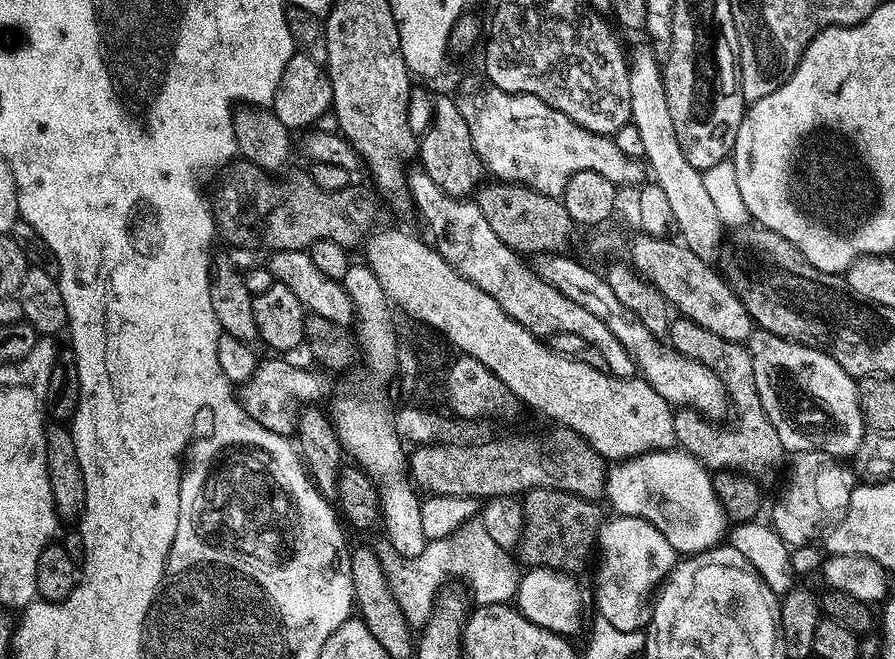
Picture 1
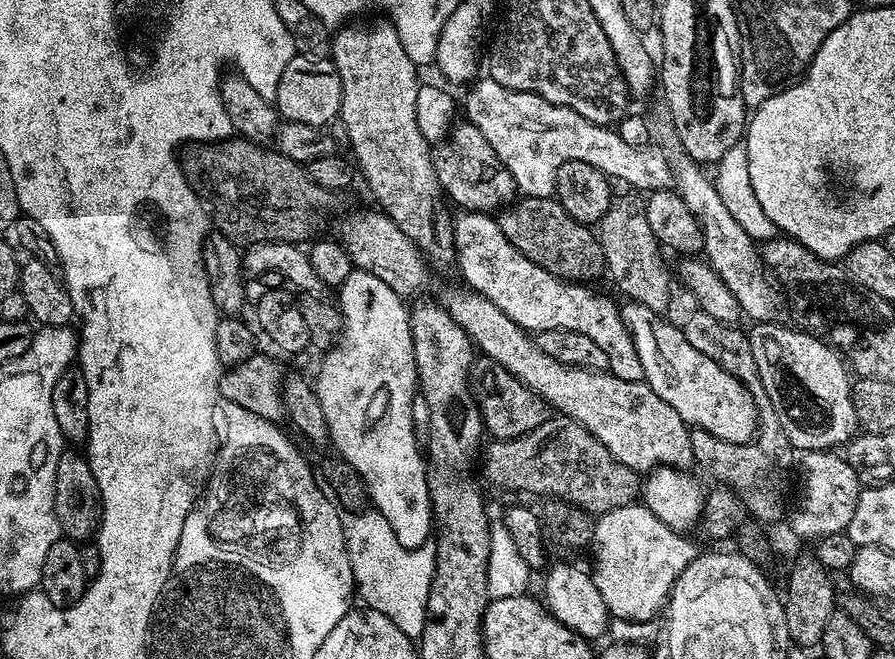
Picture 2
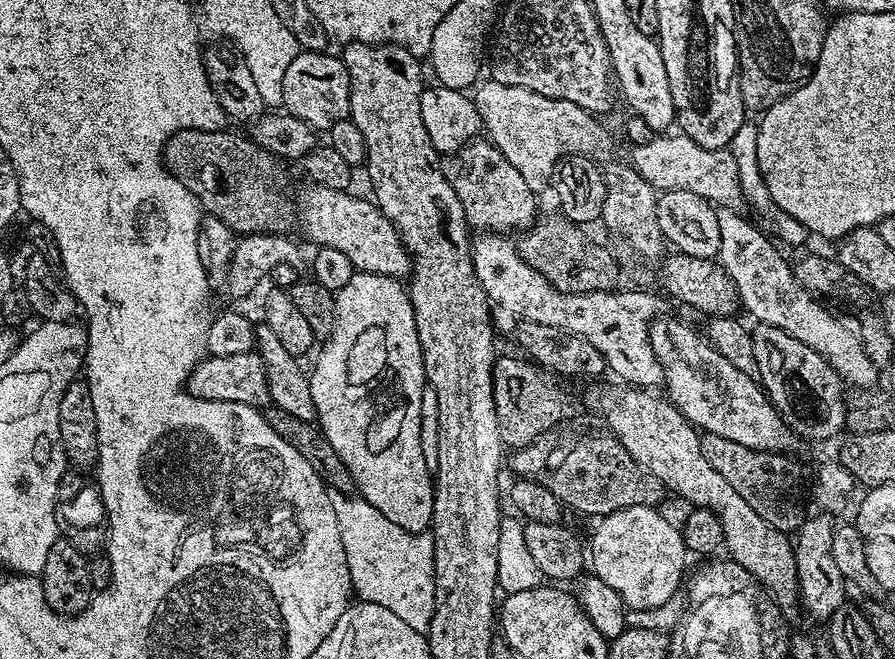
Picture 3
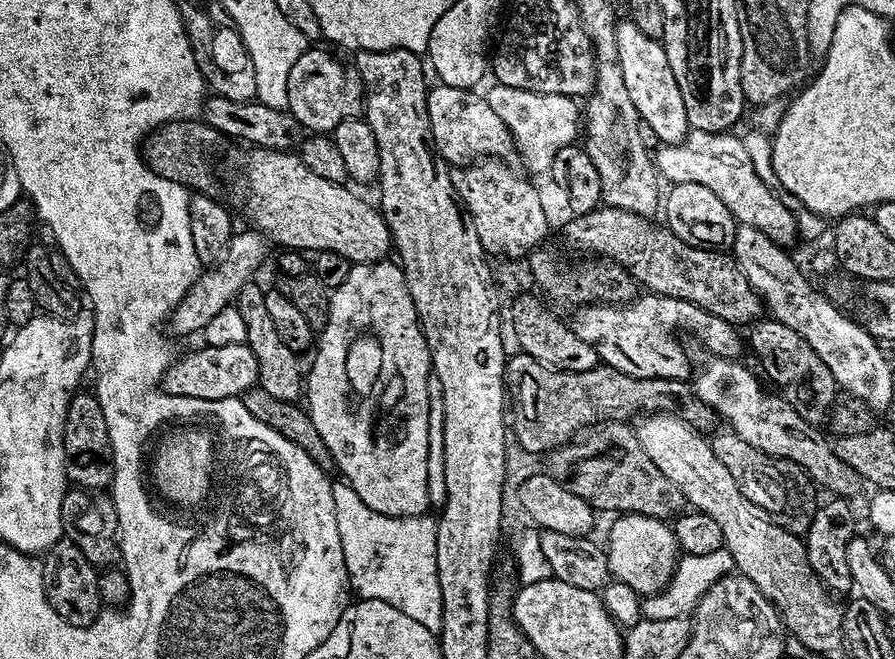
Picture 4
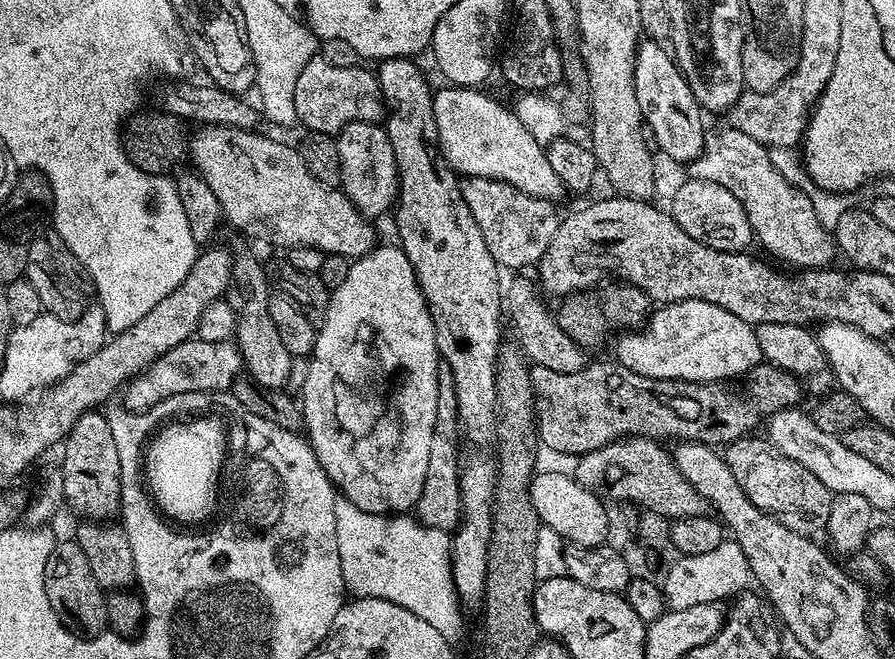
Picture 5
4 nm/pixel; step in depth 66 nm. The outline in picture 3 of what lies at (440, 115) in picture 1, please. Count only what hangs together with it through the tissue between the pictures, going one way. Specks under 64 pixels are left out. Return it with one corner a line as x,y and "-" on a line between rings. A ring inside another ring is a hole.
477,138
465,144
457,152
445,155
442,167
446,182
450,182
454,194
458,194
458,202
462,202
464,216
473,229
480,228
476,230
501,234
513,234
512,232
520,234
531,228
533,220
537,219
537,193
532,192
530,186
526,186
522,174
518,174
518,170
514,170
514,166
510,166
510,162
506,162
506,158
497,150
495,144
487,139

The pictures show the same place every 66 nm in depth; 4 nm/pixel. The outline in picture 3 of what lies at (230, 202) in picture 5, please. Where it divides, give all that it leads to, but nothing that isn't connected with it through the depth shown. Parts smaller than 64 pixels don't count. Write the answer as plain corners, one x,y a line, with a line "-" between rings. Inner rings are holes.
309,183
307,187
301,190
300,196
298,192
296,200
298,228
304,231
306,239
313,240
313,245
345,253
355,271
397,278
409,275
408,251
404,249
390,218
386,218
386,214
382,214
371,199
363,200
360,196
352,196
351,191
339,192
314,183

